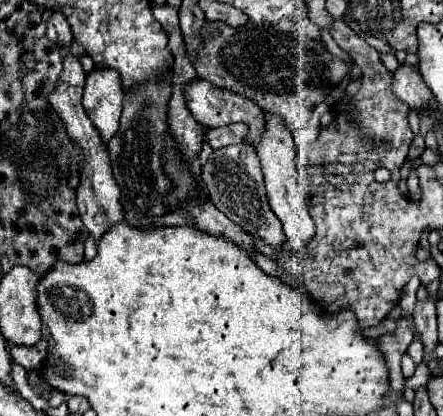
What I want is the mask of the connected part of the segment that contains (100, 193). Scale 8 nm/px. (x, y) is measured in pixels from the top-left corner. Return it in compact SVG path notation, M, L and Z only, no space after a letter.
M66 56L64 58L64 70L58 76L58 88L54 88L54 92L50 92L50 104L52 108L60 114L62 122L66 124L66 130L72 138L72 142L82 148L82 154L86 156L86 164L82 168L80 174L80 188L76 190L76 204L82 216L82 222L86 224L88 232L94 236L96 244L98 240L118 222L122 222L122 206L120 206L120 190L114 182L112 176L112 168L110 168L110 158L108 158L108 150L106 144L102 142L98 130L94 128L94 124L90 122L90 118L86 116L84 108L82 108L82 90L84 90L84 80L86 74L82 70L80 58L76 56Z

